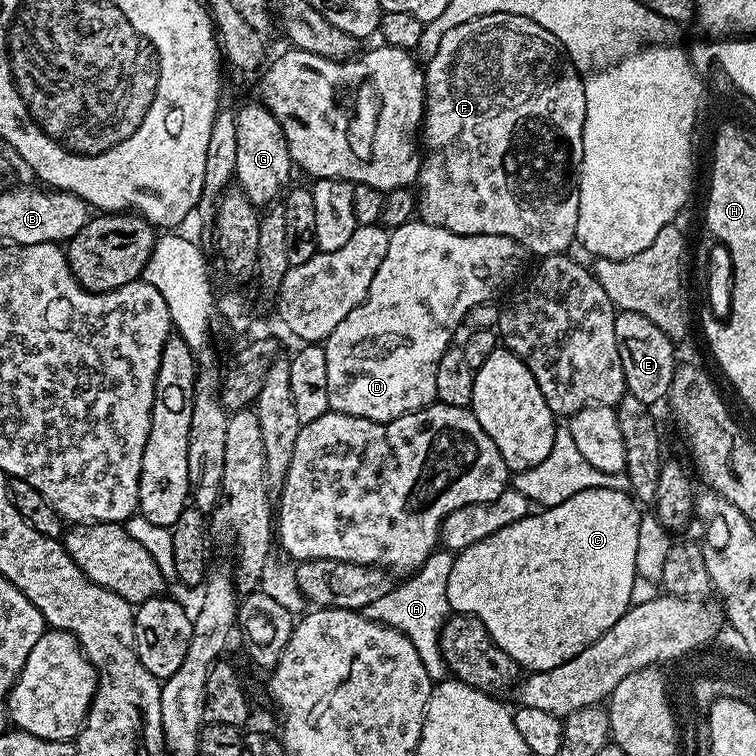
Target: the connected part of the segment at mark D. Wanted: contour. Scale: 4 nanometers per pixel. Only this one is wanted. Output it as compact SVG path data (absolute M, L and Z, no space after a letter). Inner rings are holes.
M419 218L391 229L386 258L370 282L366 298L338 326L334 326L322 347L326 354L326 375L330 381L330 409L384 424L408 412L417 412L436 400L434 378L442 354L453 343L452 335L462 328L466 314L474 306L493 299L496 287L504 280L508 260L522 249L510 238L486 234L454 234Z

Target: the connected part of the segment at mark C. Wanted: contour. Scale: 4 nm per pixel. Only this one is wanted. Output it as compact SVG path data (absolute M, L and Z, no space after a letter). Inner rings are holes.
M623 487L595 488L594 490L582 490L582 494L574 494L574 498L566 498L553 508L533 511L526 518L513 522L511 526L505 526L498 530L498 534L490 534L490 538L482 538L482 542L474 542L474 546L462 549L456 556L454 570L450 570L450 582L448 583L448 607L453 613L467 614L476 617L483 622L486 630L492 636L493 642L502 649L521 669L528 672L541 672L542 670L554 670L554 666L562 666L570 658L582 654L586 646L598 642L622 614L632 607L634 597L632 591L638 585L636 574L636 559L638 558L638 526L642 512L635 499Z

